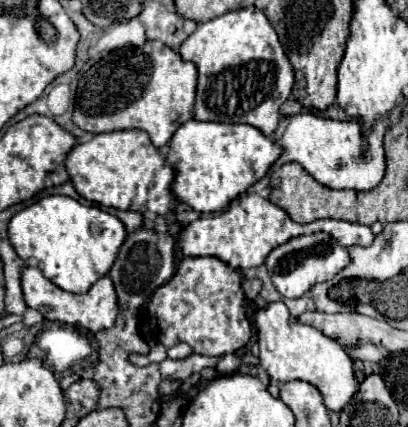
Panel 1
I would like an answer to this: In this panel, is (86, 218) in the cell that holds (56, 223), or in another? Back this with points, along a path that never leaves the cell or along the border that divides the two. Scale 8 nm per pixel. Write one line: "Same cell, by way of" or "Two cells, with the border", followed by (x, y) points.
Same cell, by way of (63, 228), (81, 224)

